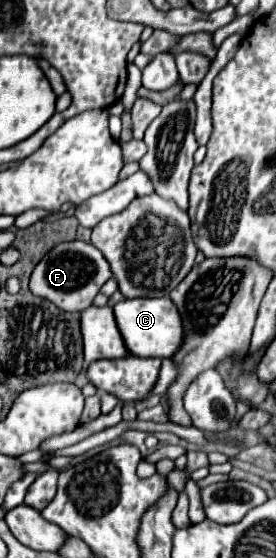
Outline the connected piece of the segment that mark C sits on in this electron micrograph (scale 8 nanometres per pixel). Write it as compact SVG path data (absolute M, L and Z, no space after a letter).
M169 296L161 298L129 298L115 308L115 320L127 342L127 348L141 358L171 358L181 348L185 332L181 314Z

